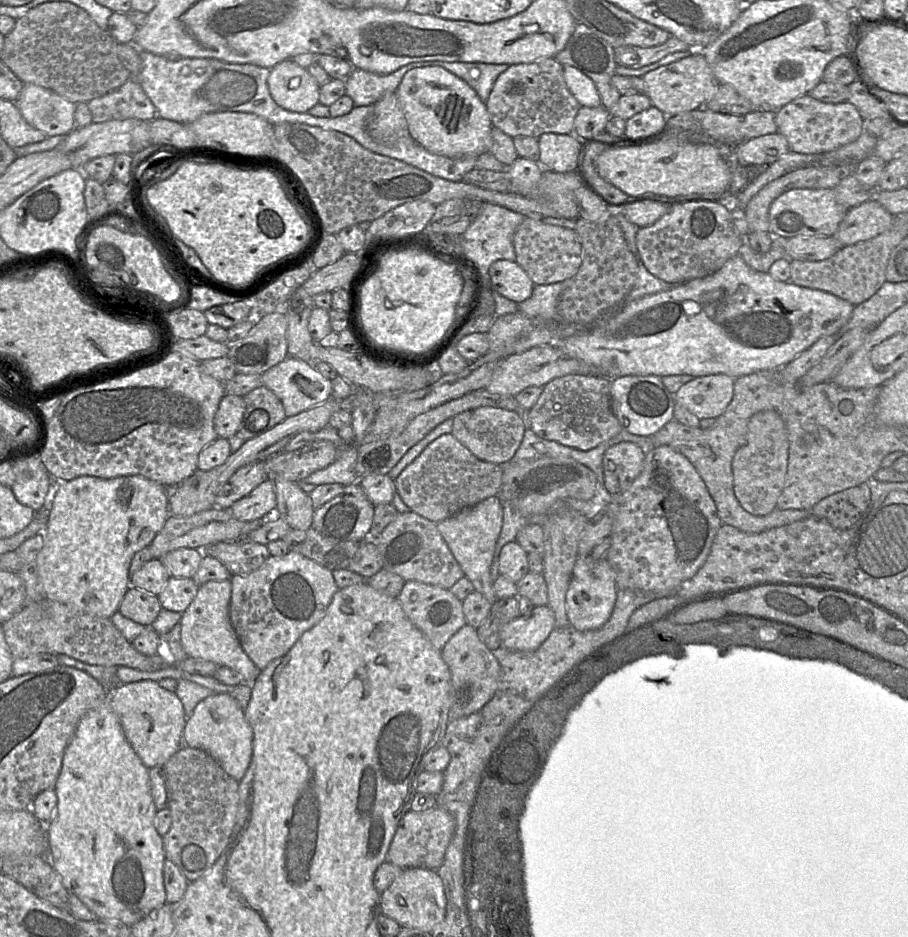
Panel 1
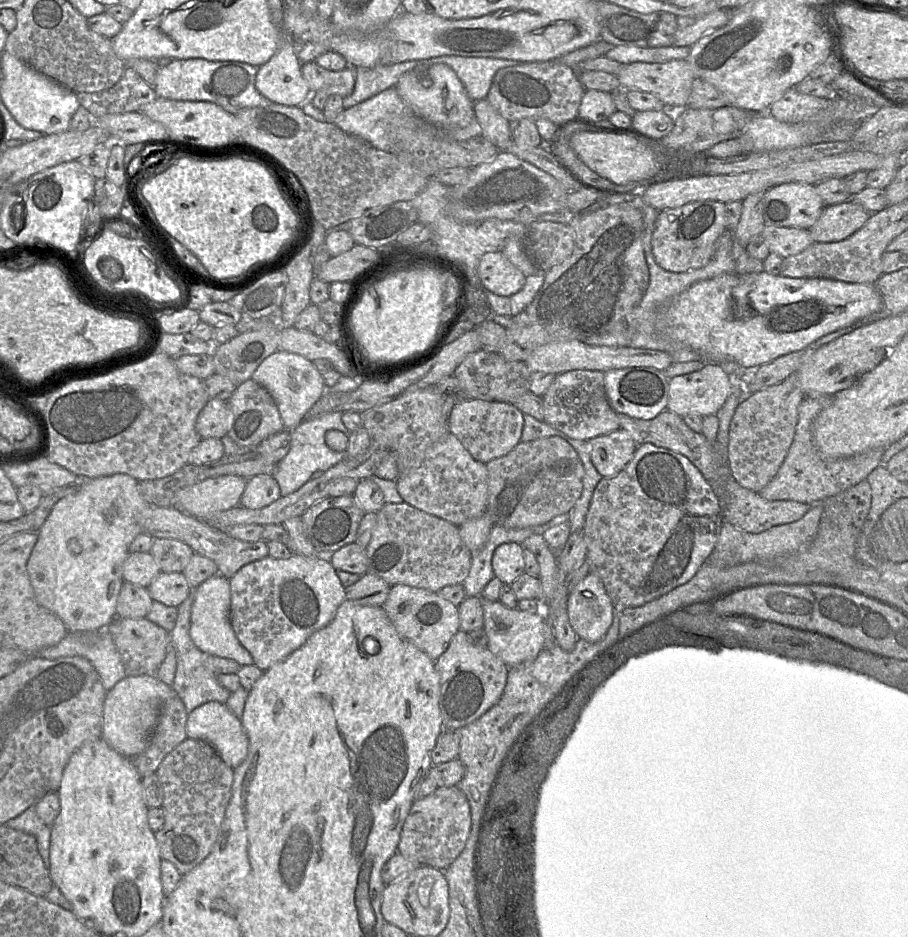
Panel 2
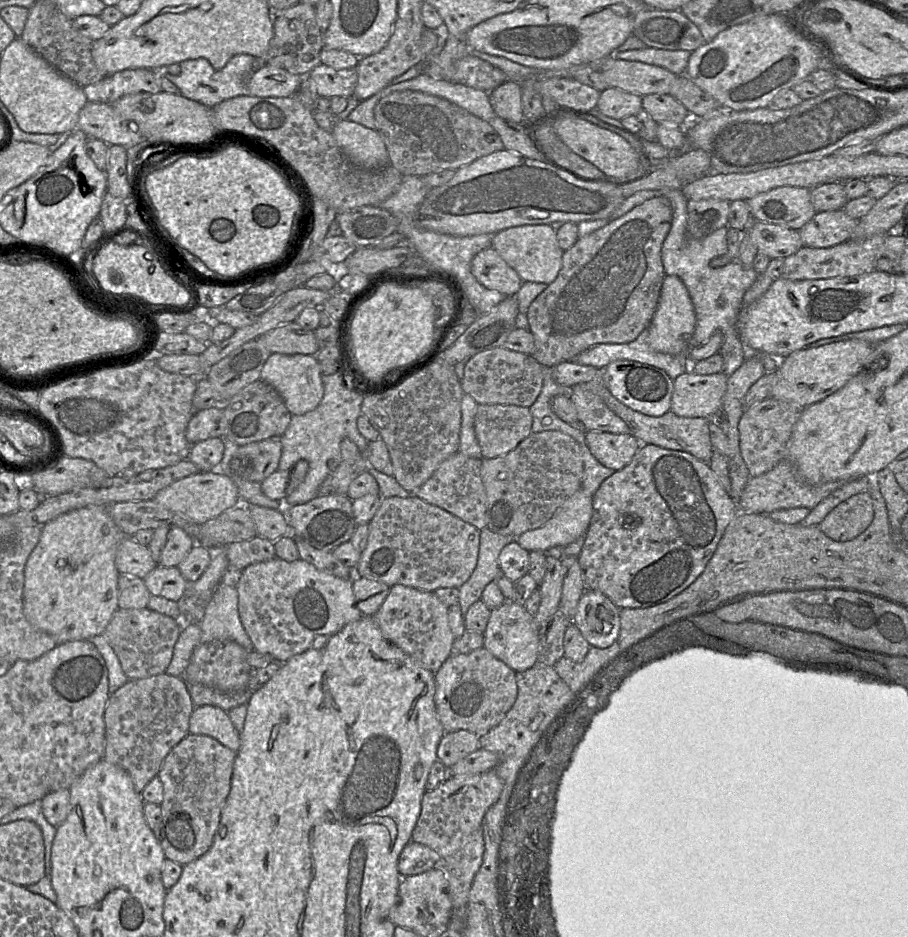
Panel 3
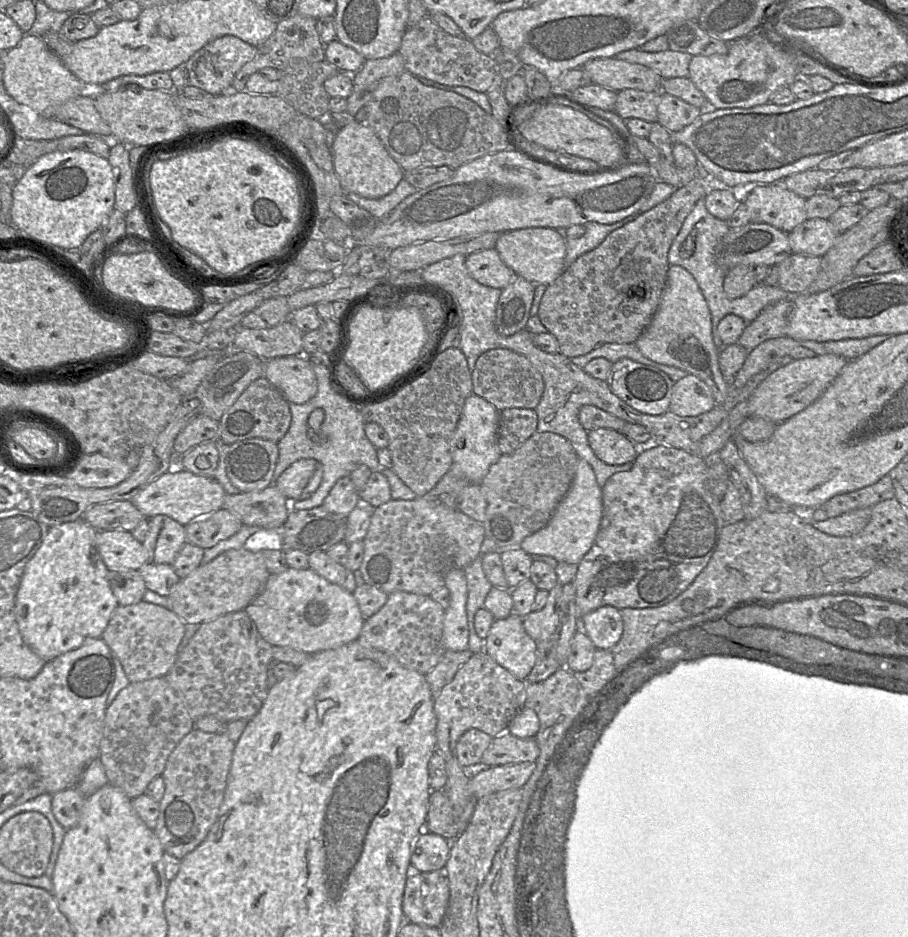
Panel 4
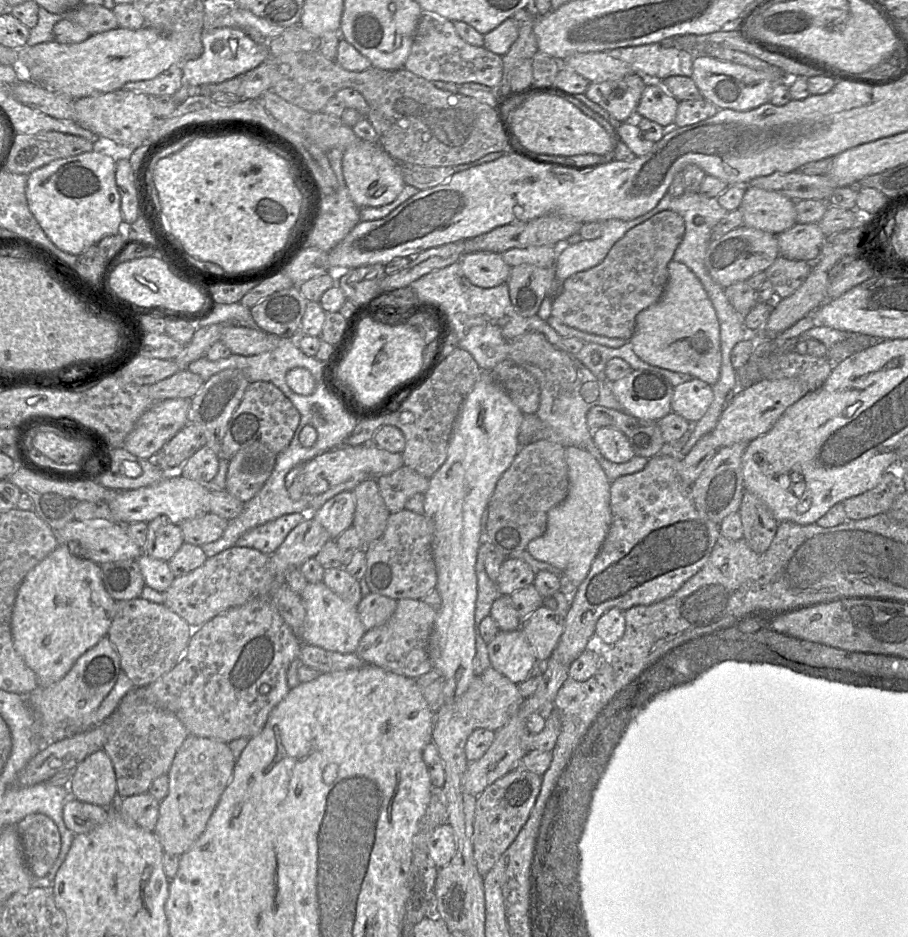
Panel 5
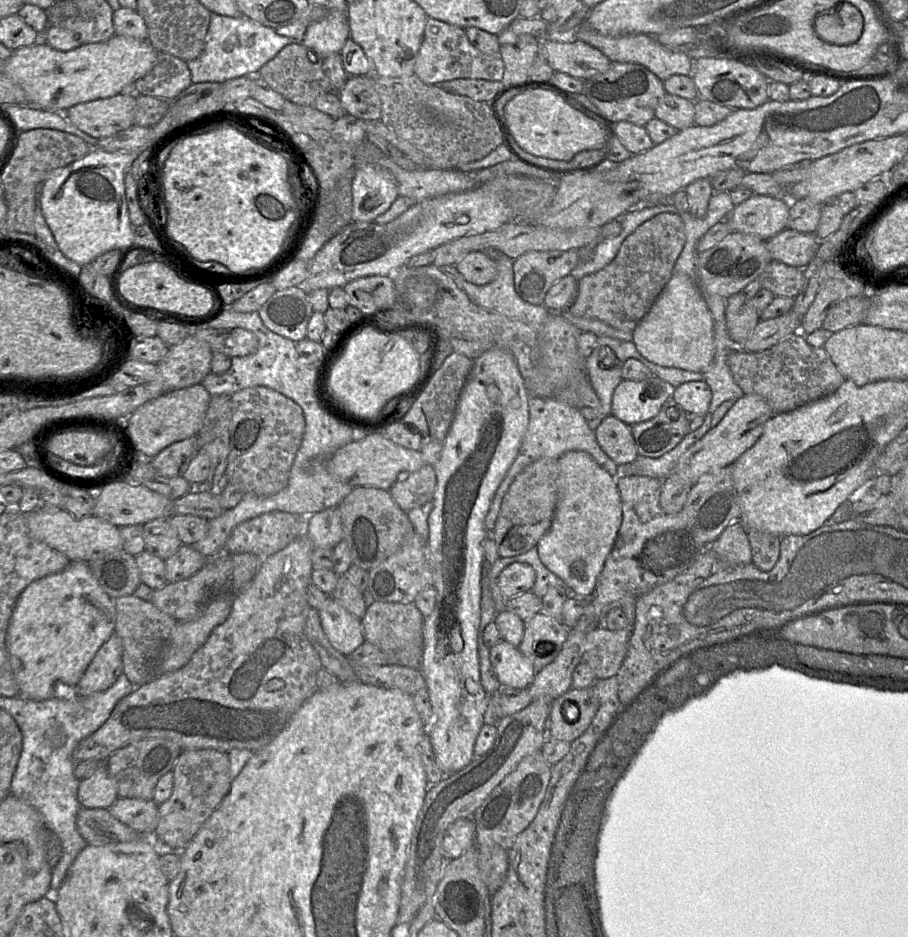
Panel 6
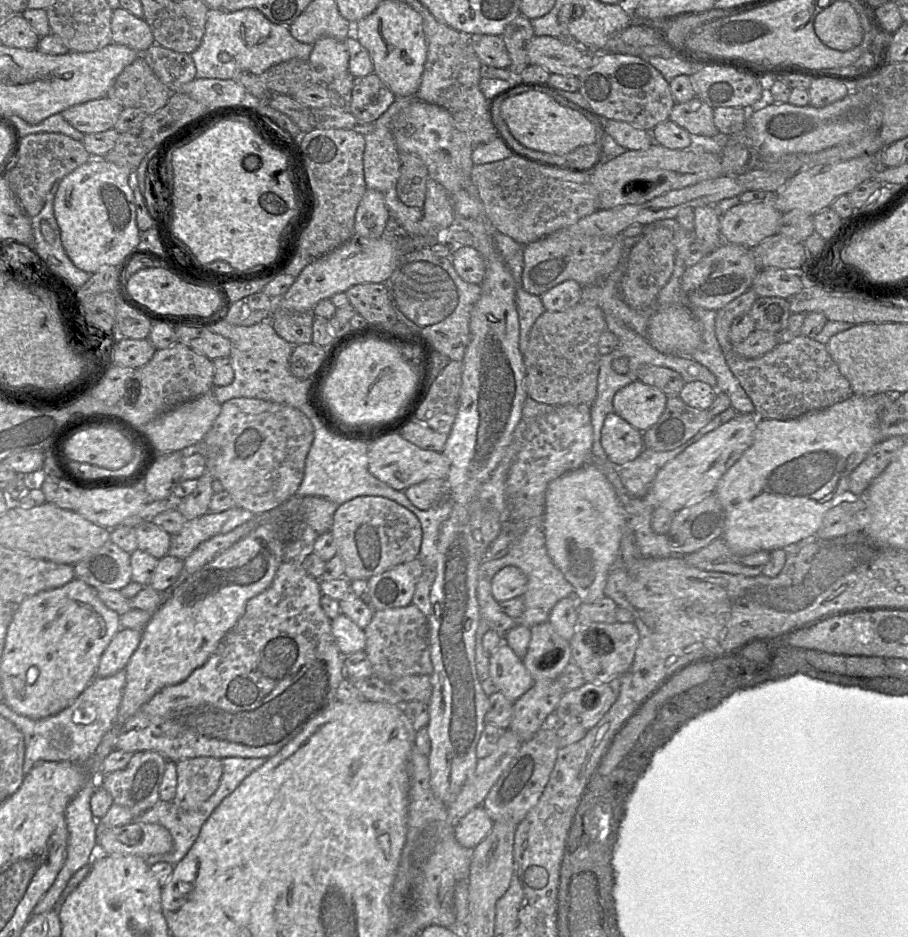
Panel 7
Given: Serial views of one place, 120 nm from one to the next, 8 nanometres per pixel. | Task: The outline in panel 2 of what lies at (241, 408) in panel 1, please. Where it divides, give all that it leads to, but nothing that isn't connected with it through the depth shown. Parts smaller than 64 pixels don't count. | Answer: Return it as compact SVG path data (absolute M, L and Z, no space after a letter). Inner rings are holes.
M209 399L198 414L195 428L201 439L221 439L227 435L229 430L228 402L220 399Z

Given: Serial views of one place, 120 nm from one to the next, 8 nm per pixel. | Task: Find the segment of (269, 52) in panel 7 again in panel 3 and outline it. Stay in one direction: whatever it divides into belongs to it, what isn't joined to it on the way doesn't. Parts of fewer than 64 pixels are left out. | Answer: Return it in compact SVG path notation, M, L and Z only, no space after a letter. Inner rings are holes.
M239 54L232 57L220 70L216 70L206 59L198 58L180 62L181 72L177 76L166 73L166 78L179 89L183 97L196 101L208 108L213 108L219 103L237 97L250 96L248 79L254 72L255 57L249 54Z

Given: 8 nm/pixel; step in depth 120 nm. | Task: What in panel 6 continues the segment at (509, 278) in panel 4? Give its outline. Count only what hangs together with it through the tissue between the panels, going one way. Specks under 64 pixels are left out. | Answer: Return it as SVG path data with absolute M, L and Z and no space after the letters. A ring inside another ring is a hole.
M482 251L468 253L455 267L467 282L478 286L492 282L498 272L496 261Z

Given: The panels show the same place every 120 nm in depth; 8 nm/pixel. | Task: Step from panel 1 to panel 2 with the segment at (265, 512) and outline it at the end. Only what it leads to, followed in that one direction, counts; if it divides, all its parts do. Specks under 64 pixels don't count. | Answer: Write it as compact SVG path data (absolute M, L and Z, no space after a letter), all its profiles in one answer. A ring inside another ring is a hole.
M259 474L247 479L240 506L248 509L260 509L280 497L280 488L273 475Z

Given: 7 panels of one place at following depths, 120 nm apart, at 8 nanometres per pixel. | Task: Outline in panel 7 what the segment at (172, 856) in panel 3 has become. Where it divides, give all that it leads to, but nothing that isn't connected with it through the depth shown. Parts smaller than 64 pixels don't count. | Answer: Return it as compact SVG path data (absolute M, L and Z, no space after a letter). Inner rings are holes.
M209 756L176 762L177 787L173 802L185 811L200 807L218 788L223 773L221 759Z

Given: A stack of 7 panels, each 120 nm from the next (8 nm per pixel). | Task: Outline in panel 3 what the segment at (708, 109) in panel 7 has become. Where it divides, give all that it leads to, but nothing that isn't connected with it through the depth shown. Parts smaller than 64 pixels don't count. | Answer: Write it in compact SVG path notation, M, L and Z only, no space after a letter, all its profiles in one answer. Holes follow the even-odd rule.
M609 87L600 93L596 108L604 115L621 121L642 110L642 97Z

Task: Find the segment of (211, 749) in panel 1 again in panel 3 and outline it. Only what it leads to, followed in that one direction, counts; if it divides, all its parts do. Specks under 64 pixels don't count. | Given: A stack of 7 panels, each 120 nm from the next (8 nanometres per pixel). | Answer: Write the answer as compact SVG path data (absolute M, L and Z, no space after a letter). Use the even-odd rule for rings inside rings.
M212 705L194 708L189 719L189 733L208 735L236 753L241 745L240 733L228 713Z

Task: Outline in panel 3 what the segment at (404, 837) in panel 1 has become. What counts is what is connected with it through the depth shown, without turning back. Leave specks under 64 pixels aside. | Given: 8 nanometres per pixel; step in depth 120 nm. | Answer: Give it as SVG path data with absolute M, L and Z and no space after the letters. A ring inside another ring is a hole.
M494 770L480 774L452 775L422 797L421 810L411 841L434 850L441 859L454 854L482 825L484 814L499 799L503 782Z

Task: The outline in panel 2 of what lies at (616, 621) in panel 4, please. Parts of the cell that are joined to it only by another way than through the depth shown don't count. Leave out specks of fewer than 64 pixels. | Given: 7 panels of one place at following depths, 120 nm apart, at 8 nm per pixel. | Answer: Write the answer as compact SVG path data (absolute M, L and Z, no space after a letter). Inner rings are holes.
M592 572L572 589L566 607L574 631L589 642L601 640L613 620L614 604L602 580Z

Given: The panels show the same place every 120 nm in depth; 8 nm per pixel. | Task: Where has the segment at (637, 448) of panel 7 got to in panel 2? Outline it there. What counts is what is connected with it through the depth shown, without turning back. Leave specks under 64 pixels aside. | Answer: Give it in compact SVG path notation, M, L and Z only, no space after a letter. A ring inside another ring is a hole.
M621 428L588 441L591 461L603 478L619 473L632 459L638 447L630 434Z

